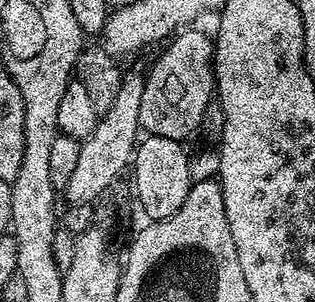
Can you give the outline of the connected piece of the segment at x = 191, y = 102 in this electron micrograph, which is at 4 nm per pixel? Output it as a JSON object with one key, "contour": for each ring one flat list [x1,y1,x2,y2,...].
{"contour":[[189,28,178,33,163,49,163,54,156,60,151,70,146,73,143,90,143,104,140,110,140,127,148,134,164,136,176,142,186,141,195,129,199,130,204,123,206,109,212,105,216,76,213,73,214,41,209,39,197,28]]}

